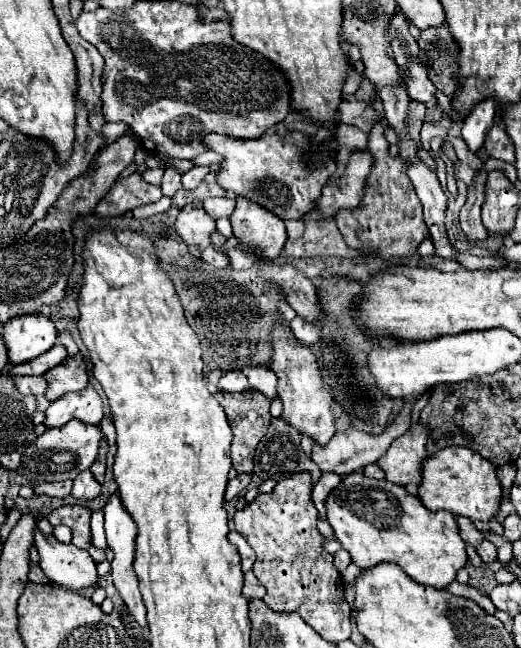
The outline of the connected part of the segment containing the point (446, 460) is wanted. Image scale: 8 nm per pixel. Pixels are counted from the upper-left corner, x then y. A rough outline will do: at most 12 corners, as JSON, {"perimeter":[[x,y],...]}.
{"perimeter":[[471,448],[425,458],[429,510],[491,520],[503,498],[495,466]]}

